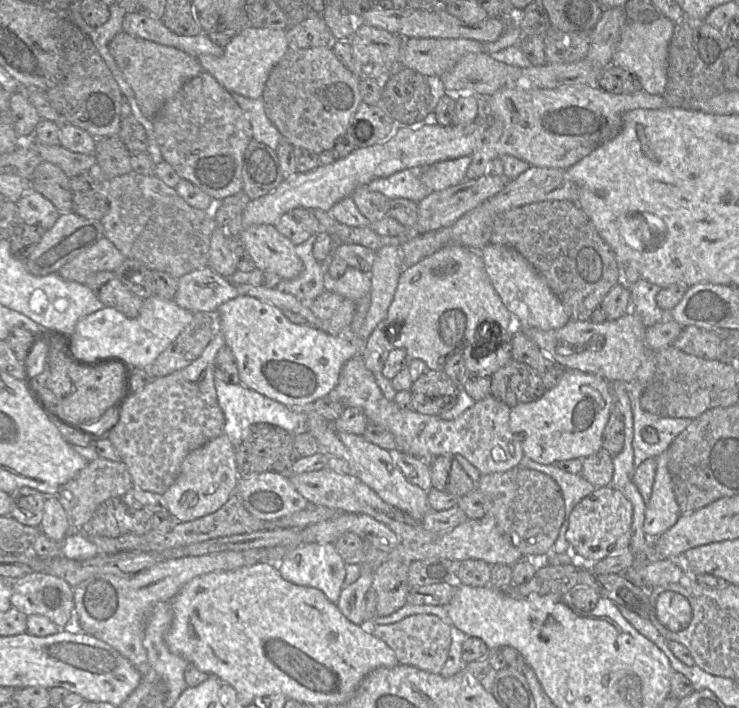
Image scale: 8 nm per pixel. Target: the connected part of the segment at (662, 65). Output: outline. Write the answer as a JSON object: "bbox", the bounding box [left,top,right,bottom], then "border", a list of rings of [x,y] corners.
{"bbox":[613,16,675,95],"border":[[[661,16],[651,23],[627,21],[622,28],[613,64],[634,74],[642,84],[643,91],[652,95],[664,95],[667,85],[669,44],[675,23]]]}

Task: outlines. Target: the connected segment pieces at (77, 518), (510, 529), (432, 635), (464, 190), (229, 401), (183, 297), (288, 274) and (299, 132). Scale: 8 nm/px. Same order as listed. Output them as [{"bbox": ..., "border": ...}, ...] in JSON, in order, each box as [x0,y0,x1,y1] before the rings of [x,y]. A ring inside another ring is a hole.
[{"bbox":[54,456,133,536],"border":[[[100,456],[90,461],[73,479],[60,486],[54,495],[66,512],[68,521],[66,536],[83,531],[84,525],[91,520],[101,503],[110,498],[121,498],[133,487],[131,475],[122,461],[114,462]]]},{"bbox":[477,467,565,560],"border":[[[514,467],[504,472],[481,474],[477,488],[483,494],[486,514],[494,518],[502,536],[523,556],[538,560],[551,553],[551,547],[555,543],[565,519],[562,491],[553,478],[536,470]]]},{"bbox":[368,614,451,674],"border":[[[414,614],[393,624],[372,624],[368,629],[395,652],[400,664],[414,666],[434,674],[441,673],[451,646],[451,628],[436,615]]]},{"bbox":[408,172,509,234],"border":[[[488,172],[476,179],[465,180],[459,185],[431,192],[417,203],[418,219],[414,227],[408,229],[408,232],[423,234],[453,225],[459,218],[476,208],[484,200],[502,191],[509,181],[505,175],[495,176]]]},{"bbox":[214,380,307,447],"border":[[[221,380],[214,381],[217,400],[225,418],[224,434],[236,447],[249,432],[249,428],[255,423],[269,423],[279,426],[291,433],[307,431],[307,421],[303,409],[294,409],[272,400],[250,388],[239,384],[230,384]]]},{"bbox":[173,267,239,315],"border":[[[204,267],[178,278],[173,301],[193,313],[215,315],[221,304],[239,295],[234,283],[217,274],[211,267]]]},{"bbox":[237,224,303,279],"border":[[[260,224],[242,229],[237,241],[247,250],[255,268],[273,272],[281,279],[293,279],[303,270],[295,245],[273,225]]]},{"bbox":[262,46,362,154],"border":[[[330,46],[289,47],[271,70],[262,94],[265,113],[284,140],[320,154],[332,150],[336,139],[347,129],[362,102],[359,78],[344,66]]]}]

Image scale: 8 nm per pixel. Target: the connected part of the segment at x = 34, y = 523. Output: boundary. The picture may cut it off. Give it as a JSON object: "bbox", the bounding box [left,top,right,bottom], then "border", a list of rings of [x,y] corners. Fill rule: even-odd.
{"bbox":[9,487,46,528],"border":[[[29,487],[15,489],[9,495],[9,515],[23,525],[40,528],[46,495]]]}

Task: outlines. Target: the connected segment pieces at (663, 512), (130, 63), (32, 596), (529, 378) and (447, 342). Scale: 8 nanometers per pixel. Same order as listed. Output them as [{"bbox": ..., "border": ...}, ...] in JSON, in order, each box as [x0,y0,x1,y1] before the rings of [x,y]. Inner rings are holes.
[{"bbox":[643,450,681,539],"border":[[[667,450],[656,458],[656,464],[654,484],[646,504],[643,525],[644,533],[651,539],[656,539],[670,529],[681,516],[668,471]]]},{"bbox":[109,32,203,120],"border":[[[126,32],[118,33],[110,41],[109,51],[133,90],[142,114],[151,120],[184,83],[203,71],[195,57],[177,48],[132,36]]]},{"bbox":[8,573,74,629],"border":[[[32,573],[23,577],[17,578],[14,581],[8,580],[12,586],[12,595],[10,597],[10,604],[26,616],[38,614],[49,618],[60,629],[67,628],[74,622],[74,601],[73,601],[73,587],[65,580],[47,573]]]},{"bbox":[490,359,546,408],"border":[[[513,359],[490,377],[490,386],[491,395],[510,408],[535,401],[546,392],[542,374]]]},{"bbox":[385,243,515,370],"border":[[[449,243],[415,265],[403,269],[386,319],[391,322],[387,328],[389,333],[385,333],[387,341],[390,343],[397,333],[392,342],[394,347],[405,350],[410,359],[422,360],[428,370],[443,370],[452,355],[461,354],[465,347],[471,347],[475,341],[476,329],[480,325],[491,323],[495,325],[491,328],[498,328],[499,331],[494,333],[491,330],[489,336],[503,335],[504,339],[508,337],[510,340],[515,329],[515,319],[496,293],[487,275],[481,252],[475,252],[457,243]]]}]

